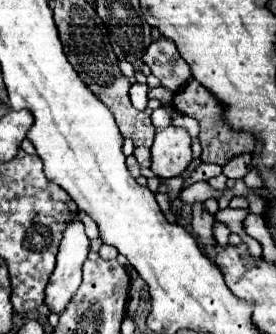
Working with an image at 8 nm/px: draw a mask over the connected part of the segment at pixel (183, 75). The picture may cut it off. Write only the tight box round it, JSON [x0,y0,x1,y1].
[141,38,191,92]

